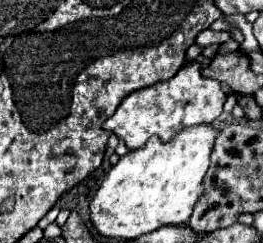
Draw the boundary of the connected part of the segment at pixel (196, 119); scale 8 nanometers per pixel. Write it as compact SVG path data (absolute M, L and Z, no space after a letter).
M190 63L184 65L172 79L138 89L124 97L116 113L108 117L102 127L118 135L118 139L122 139L128 149L140 149L152 135L158 135L162 141L168 141L184 127L212 123L222 113L224 101L226 93L222 91L222 85L214 79L202 79L200 65Z

